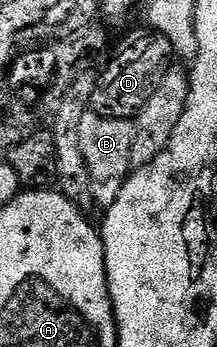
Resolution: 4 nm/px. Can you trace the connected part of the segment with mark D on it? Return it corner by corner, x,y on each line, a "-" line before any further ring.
143,26
139,32
132,33
123,42
118,57
103,70
102,77
90,96
89,111
104,118
134,120
172,67
170,56
172,57
170,40
164,38
164,34
154,31
149,26

